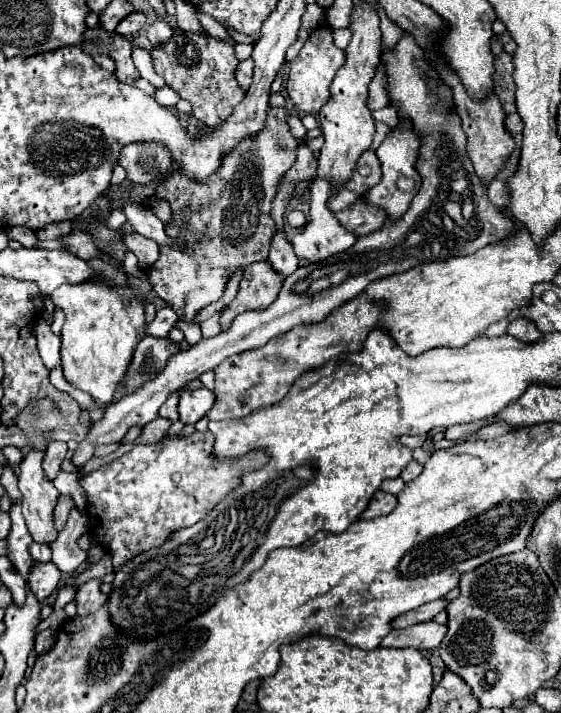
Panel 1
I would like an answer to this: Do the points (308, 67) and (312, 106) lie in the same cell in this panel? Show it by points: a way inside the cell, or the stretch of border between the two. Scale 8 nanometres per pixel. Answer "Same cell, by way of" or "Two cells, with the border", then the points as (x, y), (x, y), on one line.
Same cell, by way of (311, 106)

